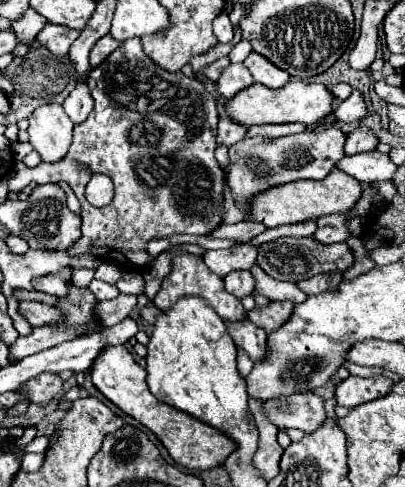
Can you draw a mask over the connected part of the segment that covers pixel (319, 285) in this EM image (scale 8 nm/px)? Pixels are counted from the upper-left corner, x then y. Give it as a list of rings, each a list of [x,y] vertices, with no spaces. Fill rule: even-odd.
[[[332,272],[332,276],[330,276],[330,274],[318,274],[318,276],[314,276],[314,278],[308,278],[308,280],[298,282],[298,288],[300,288],[304,294],[312,296],[312,294],[320,294],[320,292],[324,292],[324,290],[336,288],[336,284],[338,284],[340,280],[342,280],[342,272]]]

